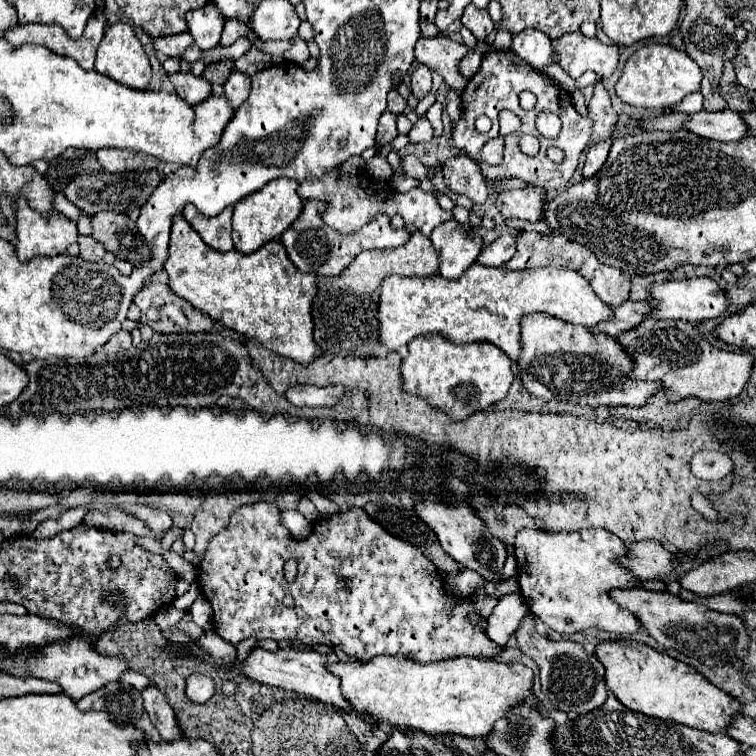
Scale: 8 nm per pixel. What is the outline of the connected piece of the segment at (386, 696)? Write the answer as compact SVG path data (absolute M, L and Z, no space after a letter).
M376 656L372 662L344 660L328 666L328 672L340 678L342 696L348 698L352 708L360 714L368 714L378 726L392 728L414 728L428 732L432 736L466 736L466 738L484 738L492 732L492 726L502 718L516 702L532 702L538 706L538 698L532 692L532 670L522 664L500 664L494 660L460 656L438 662L416 662L410 658L398 656Z

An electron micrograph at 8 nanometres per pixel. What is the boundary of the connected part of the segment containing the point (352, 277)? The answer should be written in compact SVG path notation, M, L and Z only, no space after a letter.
M412 234L404 246L388 250L366 250L358 254L350 266L338 276L318 278L316 296L312 300L312 318L314 318L314 342L324 352L338 356L358 356L372 358L380 352L378 340L378 294L380 282L388 274L400 276L432 276L438 270L436 250L432 250L430 238L424 234Z

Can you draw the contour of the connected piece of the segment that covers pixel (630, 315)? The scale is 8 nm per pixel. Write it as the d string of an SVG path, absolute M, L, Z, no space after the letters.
M628 300L622 306L614 308L614 314L608 320L590 328L590 332L616 336L616 334L620 334L620 330L628 330L628 328L636 326L636 322L642 322L644 316L648 316L648 302L630 302Z

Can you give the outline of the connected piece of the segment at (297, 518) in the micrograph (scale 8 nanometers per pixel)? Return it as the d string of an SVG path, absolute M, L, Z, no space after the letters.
M282 510L280 520L288 528L288 532L294 540L304 540L312 532L312 524L296 510Z

